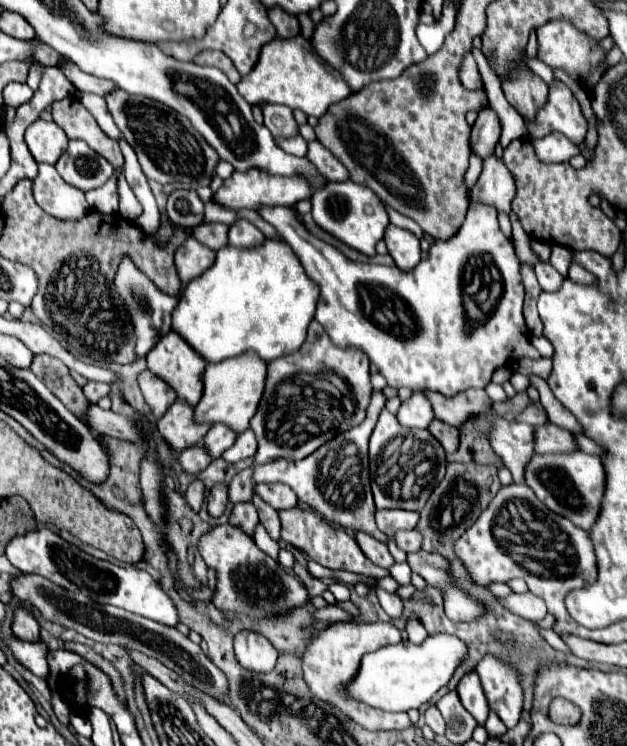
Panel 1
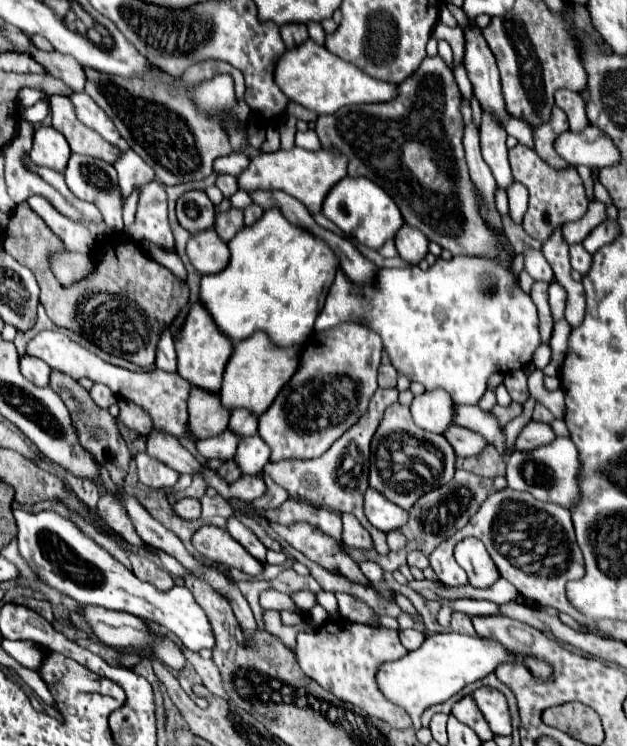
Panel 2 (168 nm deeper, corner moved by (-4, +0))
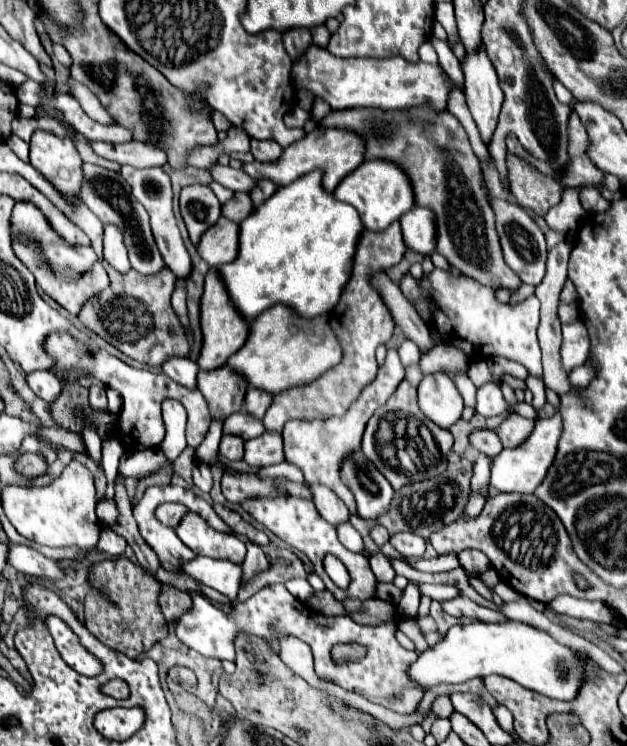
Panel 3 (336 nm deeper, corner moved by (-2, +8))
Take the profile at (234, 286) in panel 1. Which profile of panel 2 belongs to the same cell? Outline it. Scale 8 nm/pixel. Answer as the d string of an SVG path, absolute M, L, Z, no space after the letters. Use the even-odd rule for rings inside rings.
M268 209L264 211L262 219L254 223L254 227L244 227L240 233L236 233L228 247L232 251L228 267L216 275L204 275L200 285L200 301L206 305L222 333L232 341L242 341L256 331L266 331L278 347L306 343L312 335L314 321L324 307L334 275L340 269L340 259L334 255L328 243L308 229L290 223L278 209Z

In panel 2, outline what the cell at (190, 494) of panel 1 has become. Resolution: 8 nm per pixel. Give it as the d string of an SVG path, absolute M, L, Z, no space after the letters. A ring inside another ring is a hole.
M180 499L180 501L176 501L176 503L172 505L172 509L174 509L174 513L176 513L178 517L182 517L182 519L186 519L186 521L198 519L198 517L200 517L200 511L202 511L198 499Z

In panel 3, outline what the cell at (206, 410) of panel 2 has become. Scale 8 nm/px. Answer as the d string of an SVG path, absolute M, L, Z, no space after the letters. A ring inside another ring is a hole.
M228 365L214 371L200 371L196 385L206 397L212 419L226 419L228 415L242 411L246 383L240 375L232 375Z

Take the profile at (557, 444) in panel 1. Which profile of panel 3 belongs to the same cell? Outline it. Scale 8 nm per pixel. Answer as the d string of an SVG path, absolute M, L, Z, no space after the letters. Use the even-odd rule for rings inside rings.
M508 415L502 425L498 427L498 435L504 447L518 447L528 439L528 435L534 431L534 419L526 419L522 415Z

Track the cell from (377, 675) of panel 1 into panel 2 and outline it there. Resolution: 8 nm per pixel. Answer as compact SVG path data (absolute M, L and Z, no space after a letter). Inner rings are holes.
M440 633L440 635L430 635L420 649L408 653L406 657L392 663L384 663L376 679L384 697L396 703L398 707L404 707L412 717L414 728L418 730L422 727L420 720L424 709L444 703L446 699L456 695L460 689L488 677L490 673L496 671L496 667L504 663L520 663L536 679L542 679L542 681L550 681L554 677L554 671L548 667L546 661L538 661L534 655L512 653L494 639L470 637L462 633Z

